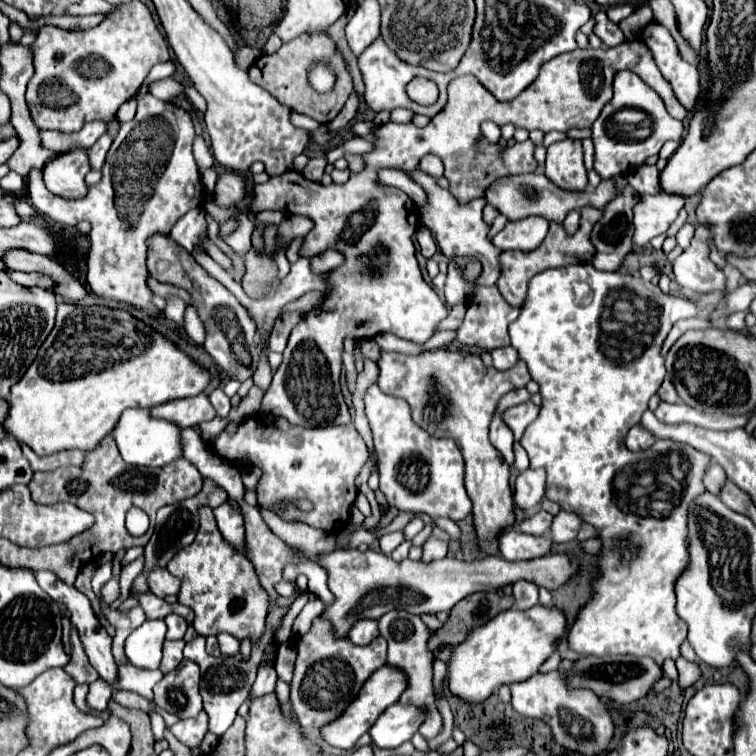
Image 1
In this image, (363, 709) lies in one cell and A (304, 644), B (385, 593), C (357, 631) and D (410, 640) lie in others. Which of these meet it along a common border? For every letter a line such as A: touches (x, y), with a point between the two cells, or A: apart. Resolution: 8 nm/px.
A: touches (353, 700)
B: apart
C: apart
D: touches (406, 677)

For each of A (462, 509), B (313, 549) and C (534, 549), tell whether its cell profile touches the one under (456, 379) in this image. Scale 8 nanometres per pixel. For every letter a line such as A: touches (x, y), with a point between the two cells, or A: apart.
A: touches (433, 437)
B: apart
C: touches (497, 543)

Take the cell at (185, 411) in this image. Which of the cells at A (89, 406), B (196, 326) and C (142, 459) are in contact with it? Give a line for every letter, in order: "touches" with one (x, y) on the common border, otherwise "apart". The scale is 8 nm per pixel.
A: touches (178, 398)
B: apart
C: touches (166, 419)

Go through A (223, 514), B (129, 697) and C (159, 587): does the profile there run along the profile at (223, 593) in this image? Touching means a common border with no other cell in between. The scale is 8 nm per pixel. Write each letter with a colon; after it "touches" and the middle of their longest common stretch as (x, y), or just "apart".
A: touches (223, 535)
B: apart
C: touches (171, 573)

